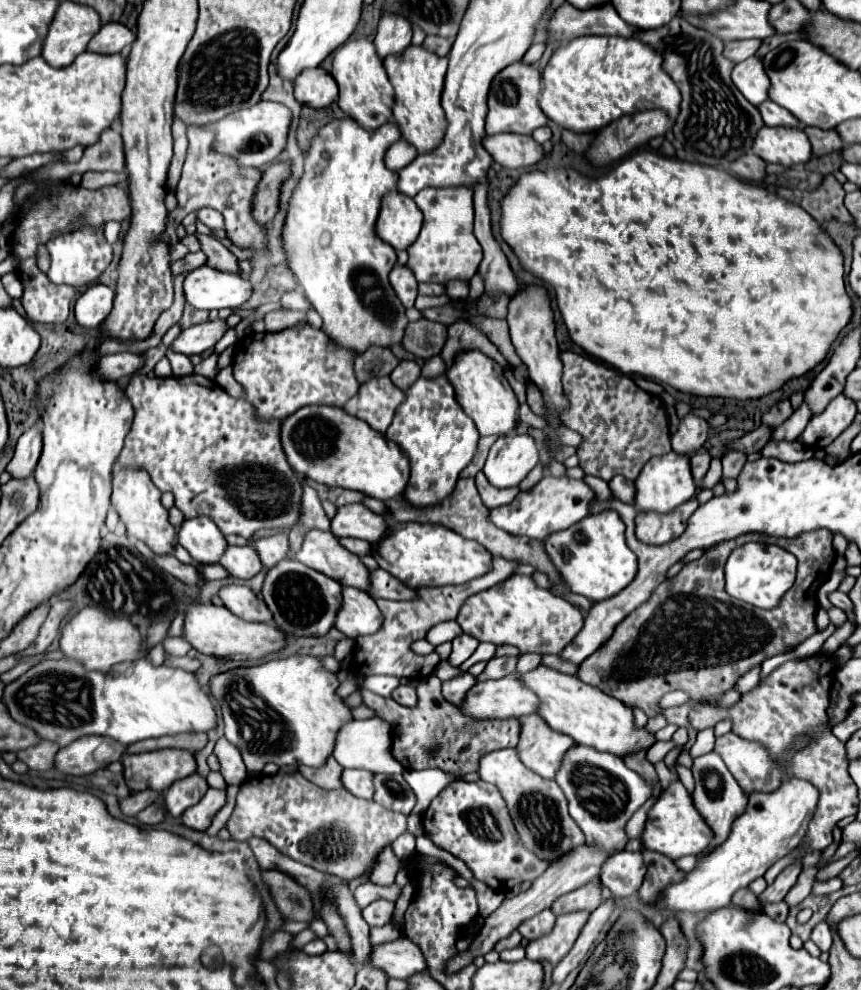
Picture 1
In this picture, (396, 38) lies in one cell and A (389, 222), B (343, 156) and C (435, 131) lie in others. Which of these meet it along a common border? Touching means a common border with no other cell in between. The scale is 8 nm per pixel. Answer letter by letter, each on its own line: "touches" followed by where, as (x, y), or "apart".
A: apart
B: apart
C: touches (398, 54)

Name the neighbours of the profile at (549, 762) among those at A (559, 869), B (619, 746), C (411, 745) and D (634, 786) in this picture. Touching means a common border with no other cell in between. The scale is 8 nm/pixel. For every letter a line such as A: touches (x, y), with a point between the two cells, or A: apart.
A: apart
B: touches (555, 729)
C: touches (518, 732)
D: touches (562, 760)

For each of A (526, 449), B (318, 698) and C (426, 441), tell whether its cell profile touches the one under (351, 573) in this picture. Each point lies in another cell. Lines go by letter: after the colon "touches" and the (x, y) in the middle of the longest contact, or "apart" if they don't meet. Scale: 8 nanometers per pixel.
A: apart
B: apart
C: apart

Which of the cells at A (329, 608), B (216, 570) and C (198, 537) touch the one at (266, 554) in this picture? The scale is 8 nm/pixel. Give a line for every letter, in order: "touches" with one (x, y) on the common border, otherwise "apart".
A: touches (277, 563)
B: apart
C: apart

